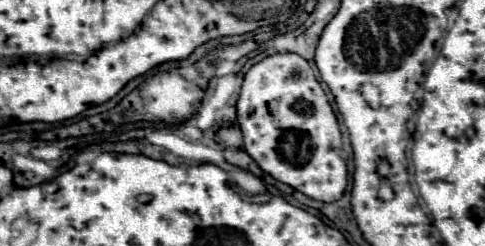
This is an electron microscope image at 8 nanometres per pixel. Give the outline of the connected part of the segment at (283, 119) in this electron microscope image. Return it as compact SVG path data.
M275 53L255 63L247 73L237 101L237 119L243 131L245 151L257 161L257 165L275 177L305 193L311 199L333 203L341 199L347 185L347 165L341 159L341 133L337 117L327 101L325 91L315 79L309 63L297 53Z

